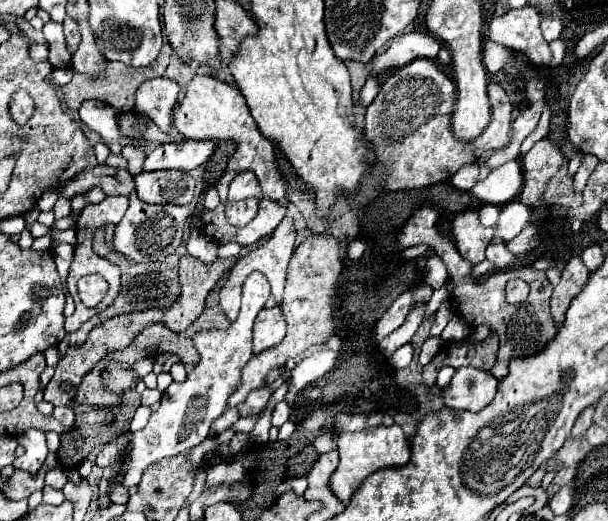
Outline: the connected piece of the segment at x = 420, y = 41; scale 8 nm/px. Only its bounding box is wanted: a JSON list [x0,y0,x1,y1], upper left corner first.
[370,31,440,75]

